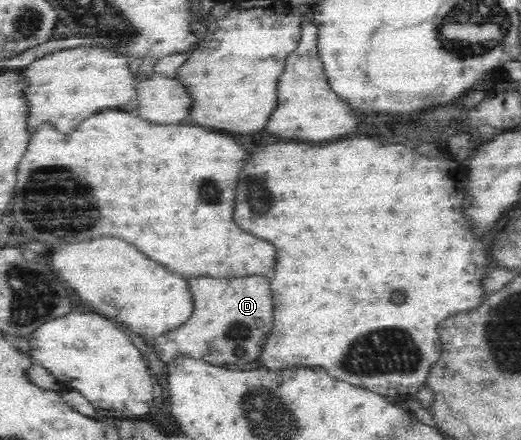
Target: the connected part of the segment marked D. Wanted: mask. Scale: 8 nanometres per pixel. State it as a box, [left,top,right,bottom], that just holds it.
[149,276,273,369]

